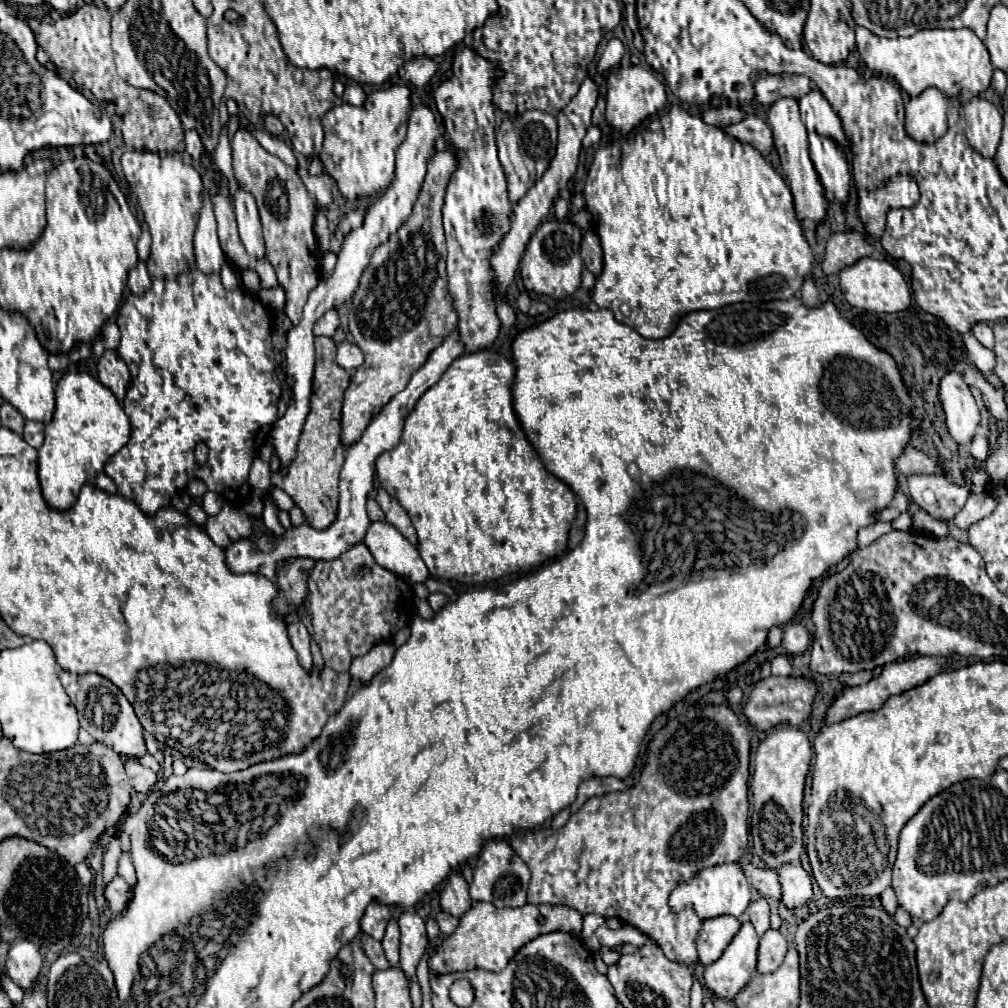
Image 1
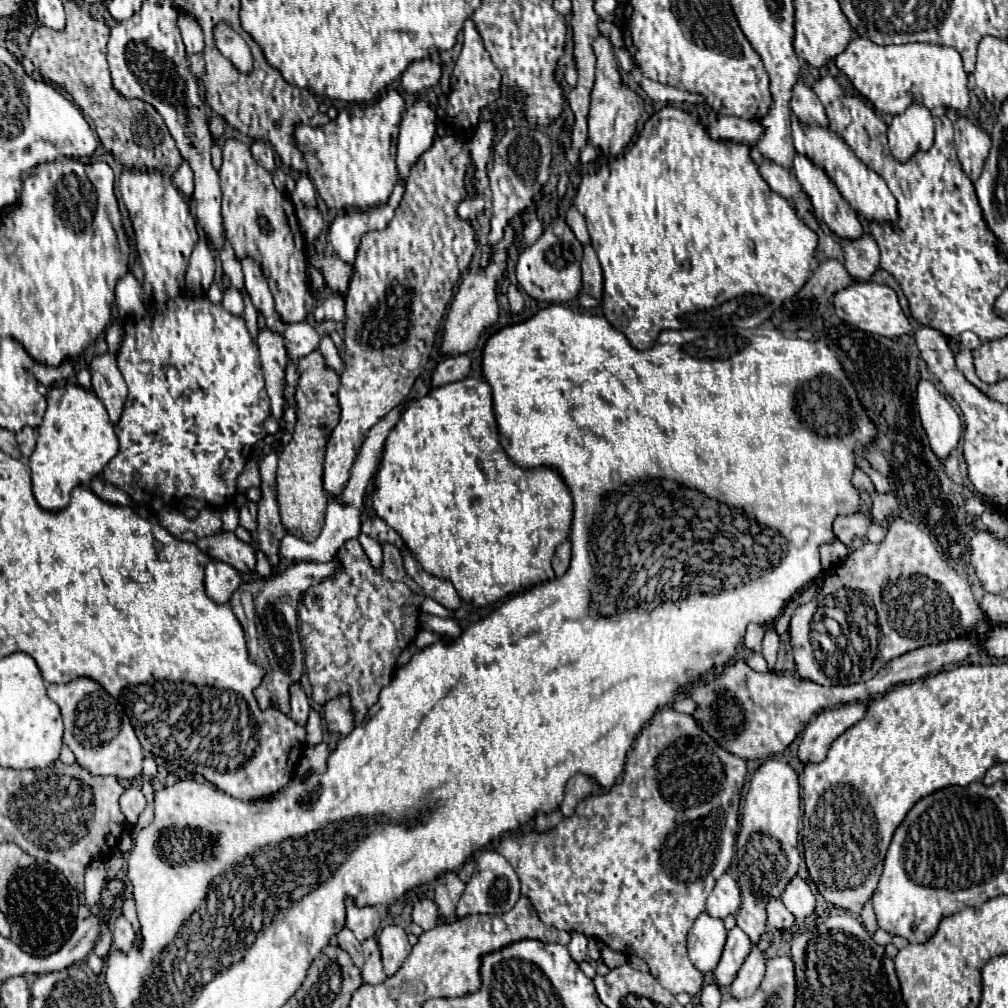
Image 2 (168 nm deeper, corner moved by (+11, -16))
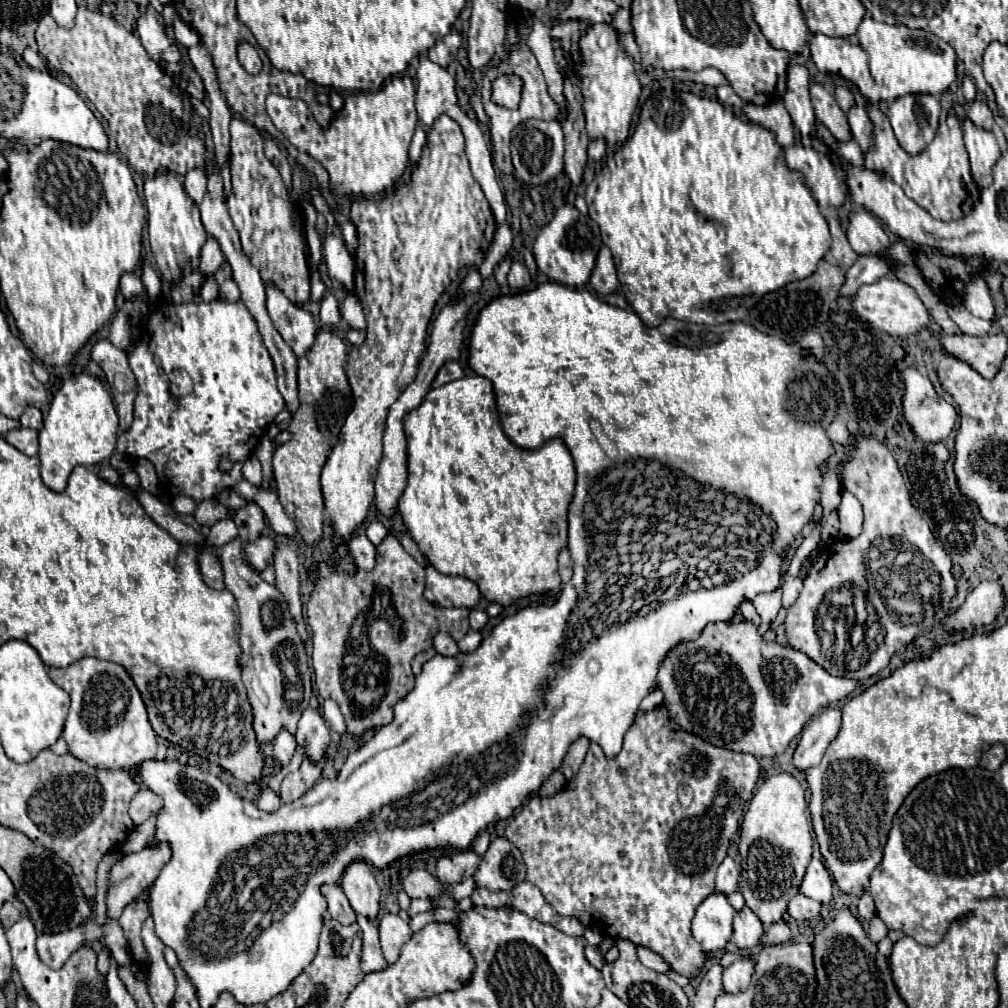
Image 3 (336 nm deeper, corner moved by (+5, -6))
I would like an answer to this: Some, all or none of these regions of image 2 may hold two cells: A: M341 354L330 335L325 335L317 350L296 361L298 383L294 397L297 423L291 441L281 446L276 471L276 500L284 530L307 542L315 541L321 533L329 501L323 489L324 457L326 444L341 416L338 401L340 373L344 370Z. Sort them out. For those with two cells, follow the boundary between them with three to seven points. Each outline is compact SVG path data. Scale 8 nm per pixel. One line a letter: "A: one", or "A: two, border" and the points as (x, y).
A: two, border (318, 348), (323, 361), (339, 373)

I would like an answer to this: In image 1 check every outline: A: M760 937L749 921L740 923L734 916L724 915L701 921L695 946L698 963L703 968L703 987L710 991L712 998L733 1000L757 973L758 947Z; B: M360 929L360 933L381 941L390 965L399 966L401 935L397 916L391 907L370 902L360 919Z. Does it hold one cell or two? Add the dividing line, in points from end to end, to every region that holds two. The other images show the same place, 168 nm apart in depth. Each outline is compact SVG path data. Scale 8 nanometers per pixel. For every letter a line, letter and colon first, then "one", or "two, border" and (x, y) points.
A: two, border (741, 924), (722, 953), (703, 968)
B: two, border (394, 914), (387, 922), (381, 940)

